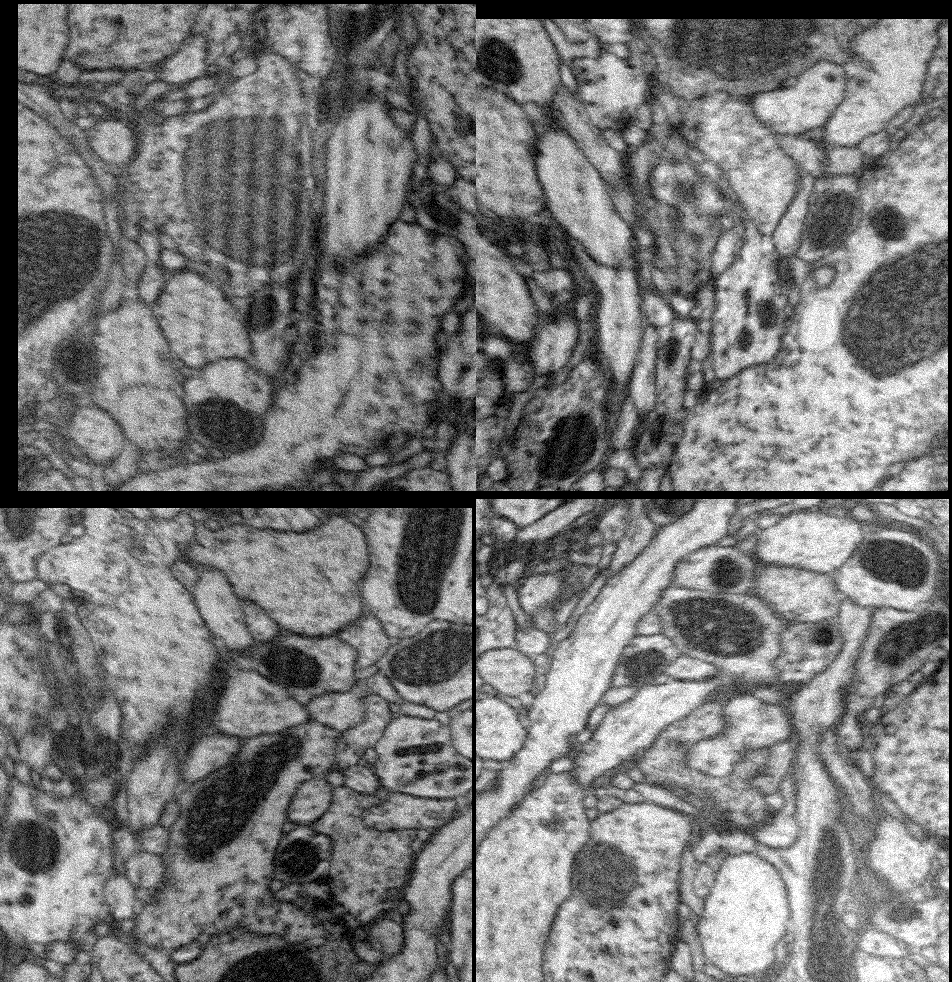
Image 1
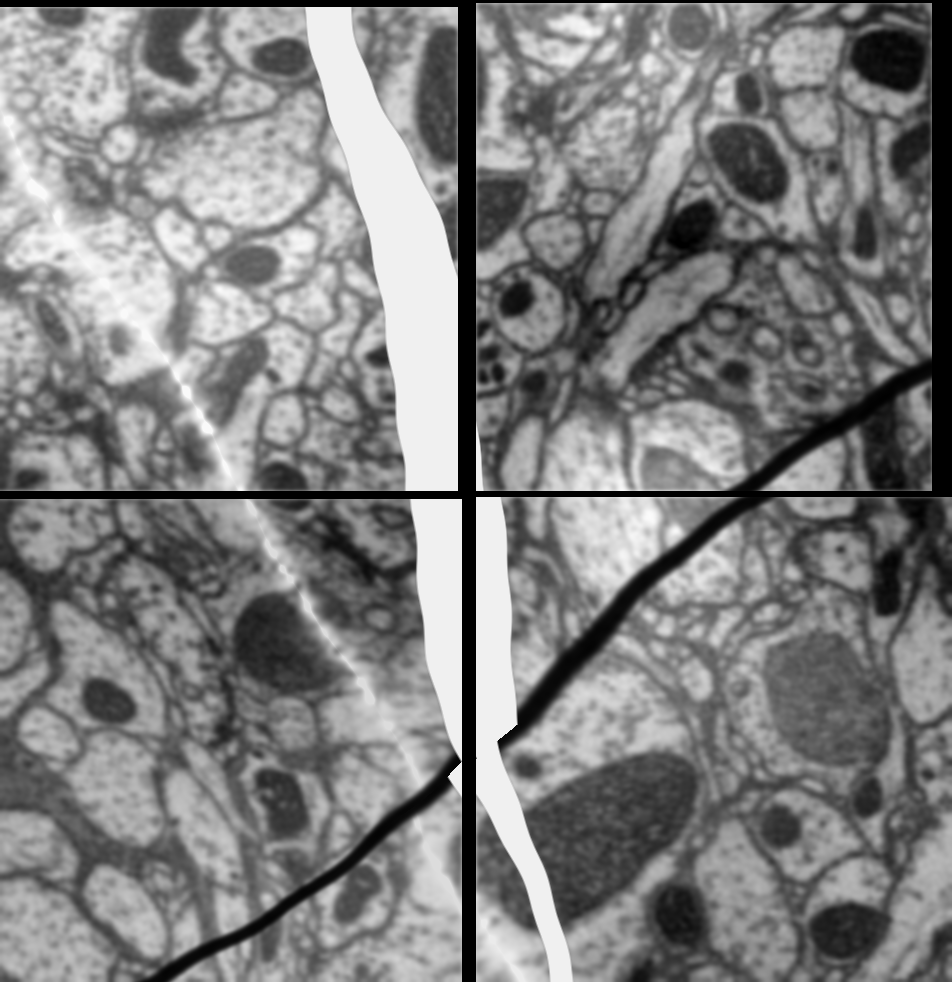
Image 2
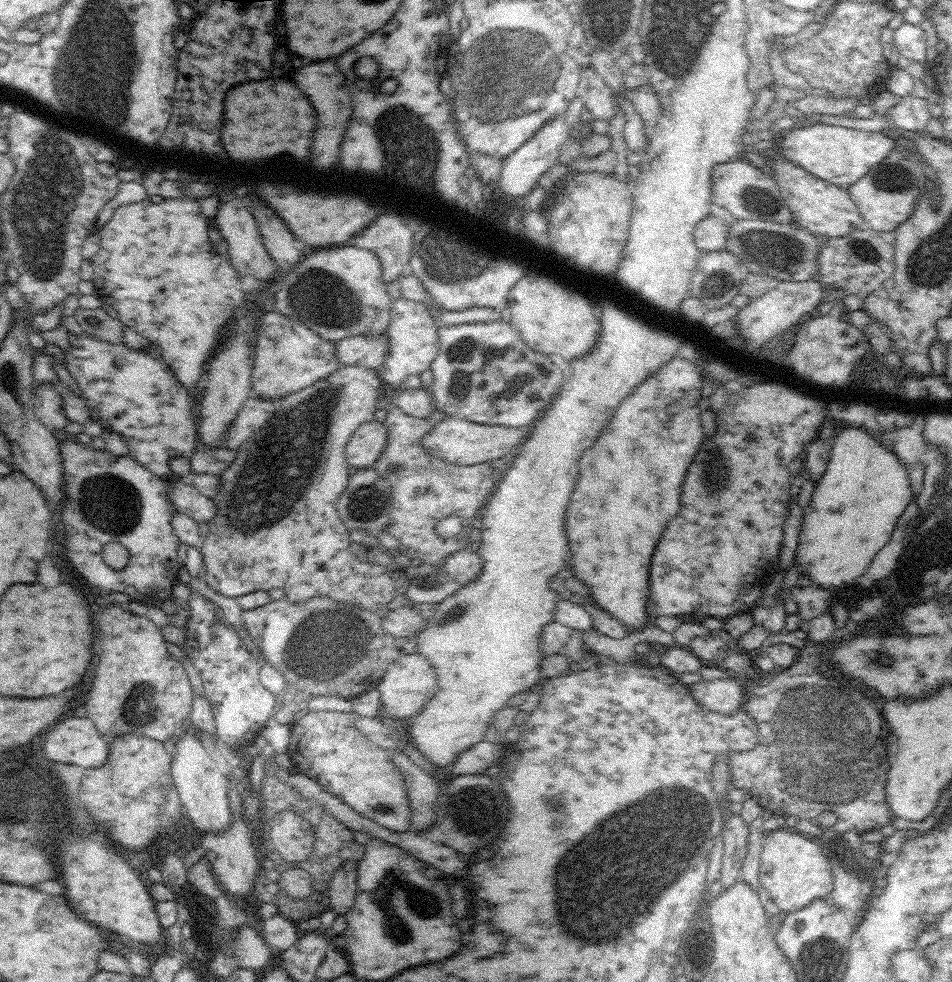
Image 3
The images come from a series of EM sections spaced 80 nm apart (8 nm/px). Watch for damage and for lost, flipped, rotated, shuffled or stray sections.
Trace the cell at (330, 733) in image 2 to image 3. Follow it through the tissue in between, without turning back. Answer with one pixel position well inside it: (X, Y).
(407, 686)

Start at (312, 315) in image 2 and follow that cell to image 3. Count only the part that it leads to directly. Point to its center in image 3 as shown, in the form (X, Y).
(368, 352)

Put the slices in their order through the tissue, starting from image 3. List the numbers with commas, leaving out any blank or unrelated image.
3, 1, 2

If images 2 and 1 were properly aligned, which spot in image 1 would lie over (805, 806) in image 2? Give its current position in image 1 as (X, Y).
(202, 292)

